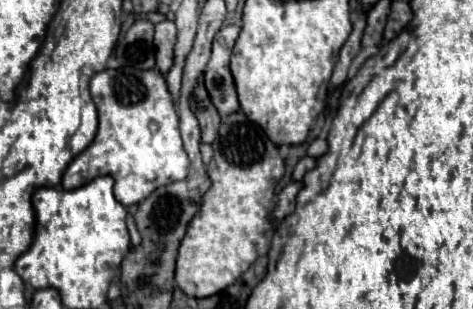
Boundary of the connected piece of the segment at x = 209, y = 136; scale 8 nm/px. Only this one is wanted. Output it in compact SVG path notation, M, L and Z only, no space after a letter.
M200 75L196 81L196 87L190 95L190 109L196 115L198 123L200 123L200 131L202 131L202 143L212 143L216 139L218 127L220 127L220 113L214 107L206 85L204 85L204 77Z

